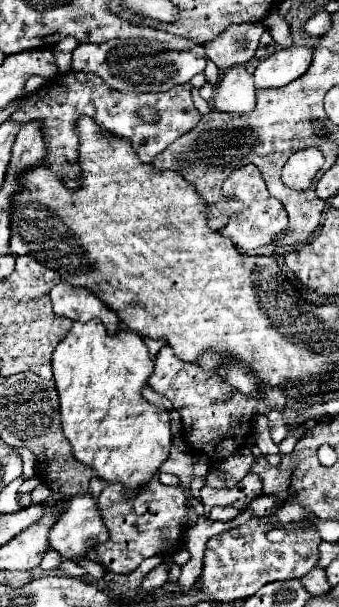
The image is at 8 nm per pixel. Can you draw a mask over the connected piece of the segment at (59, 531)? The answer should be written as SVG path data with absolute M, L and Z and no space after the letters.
M84 493L70 499L70 507L52 527L50 549L66 559L78 559L86 555L88 547L106 541L108 537L102 515L98 513L98 501Z

